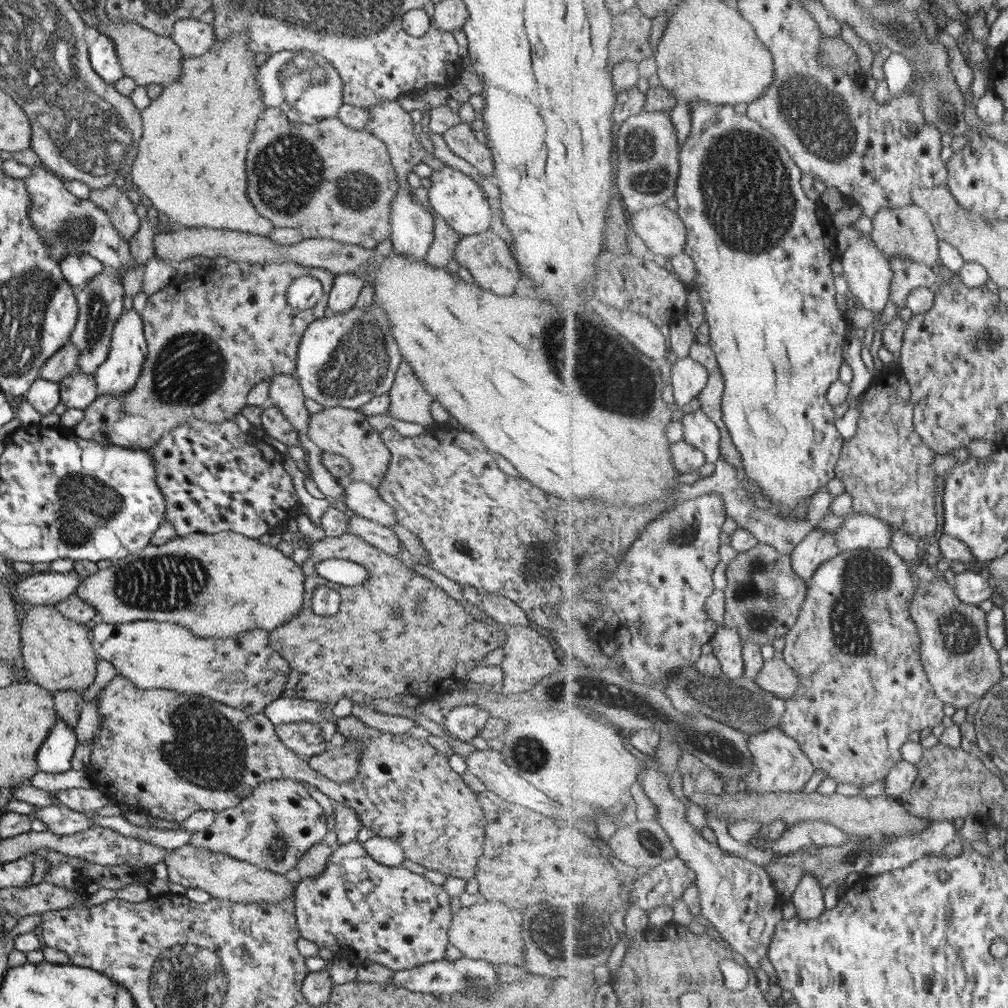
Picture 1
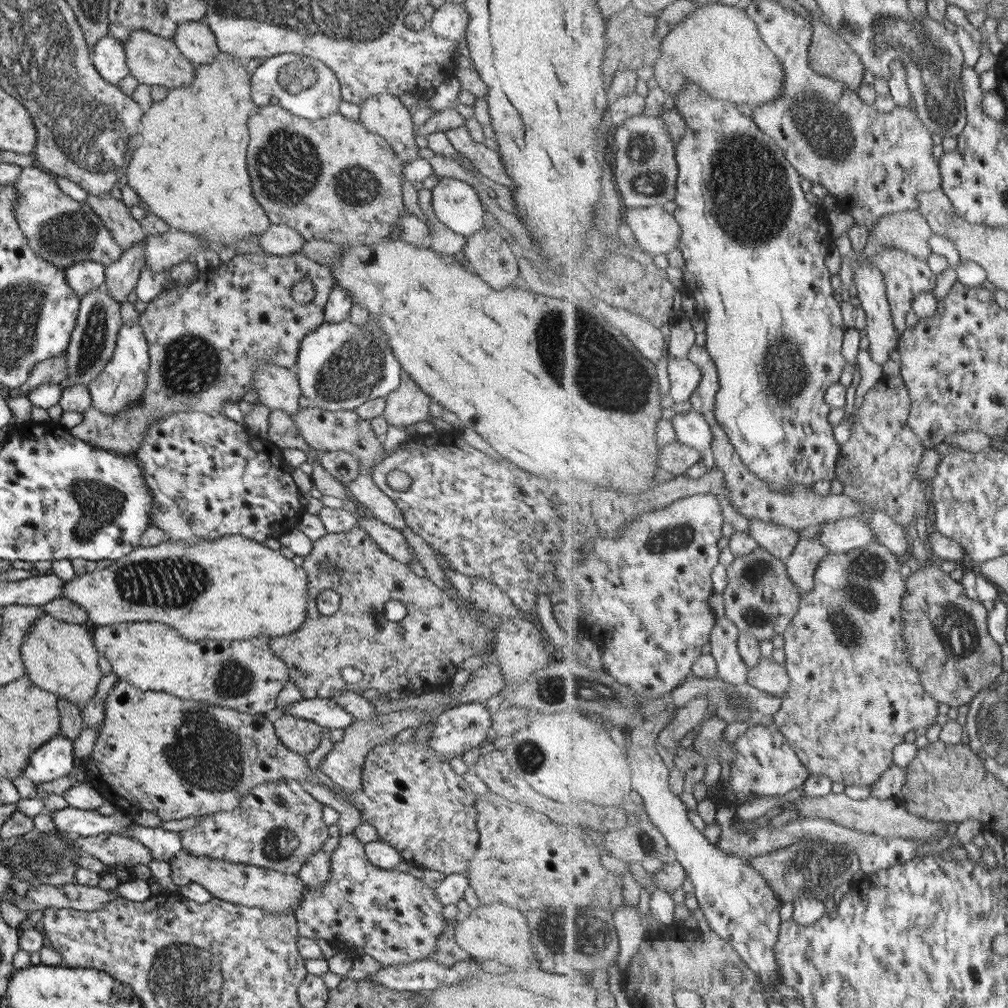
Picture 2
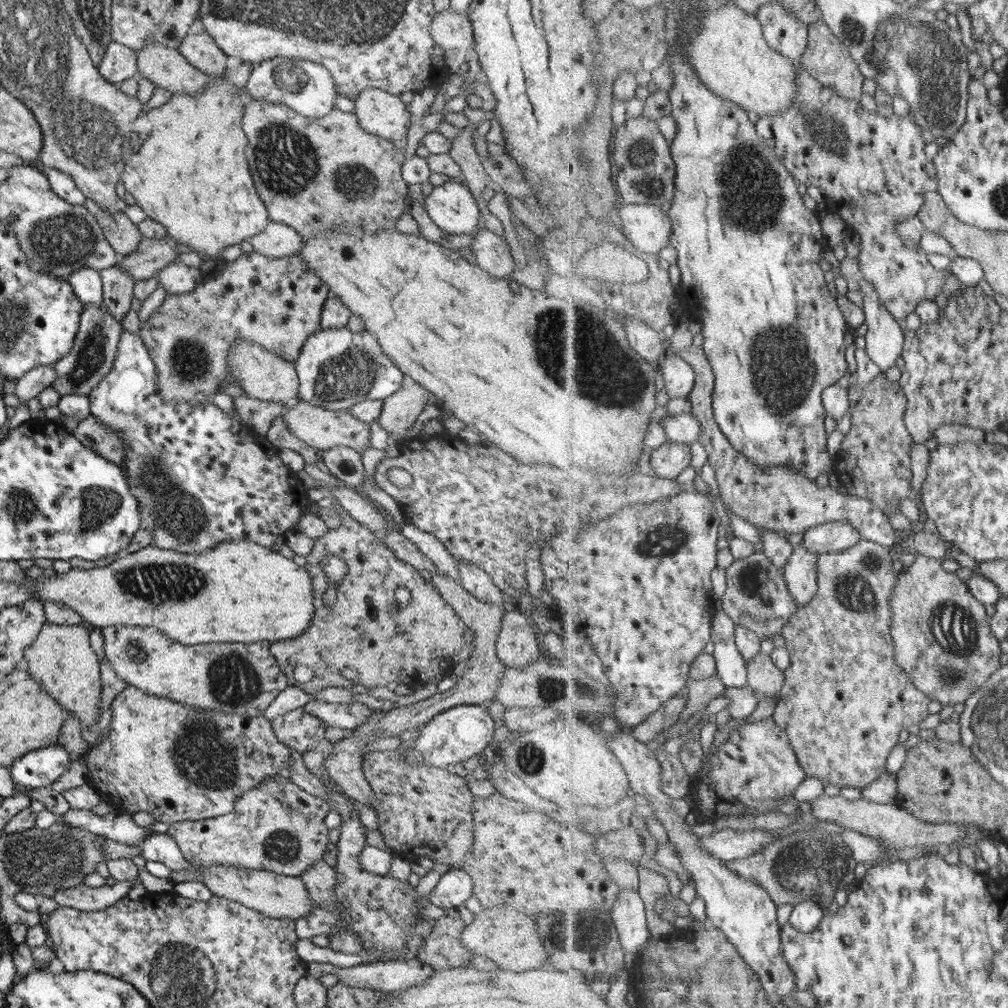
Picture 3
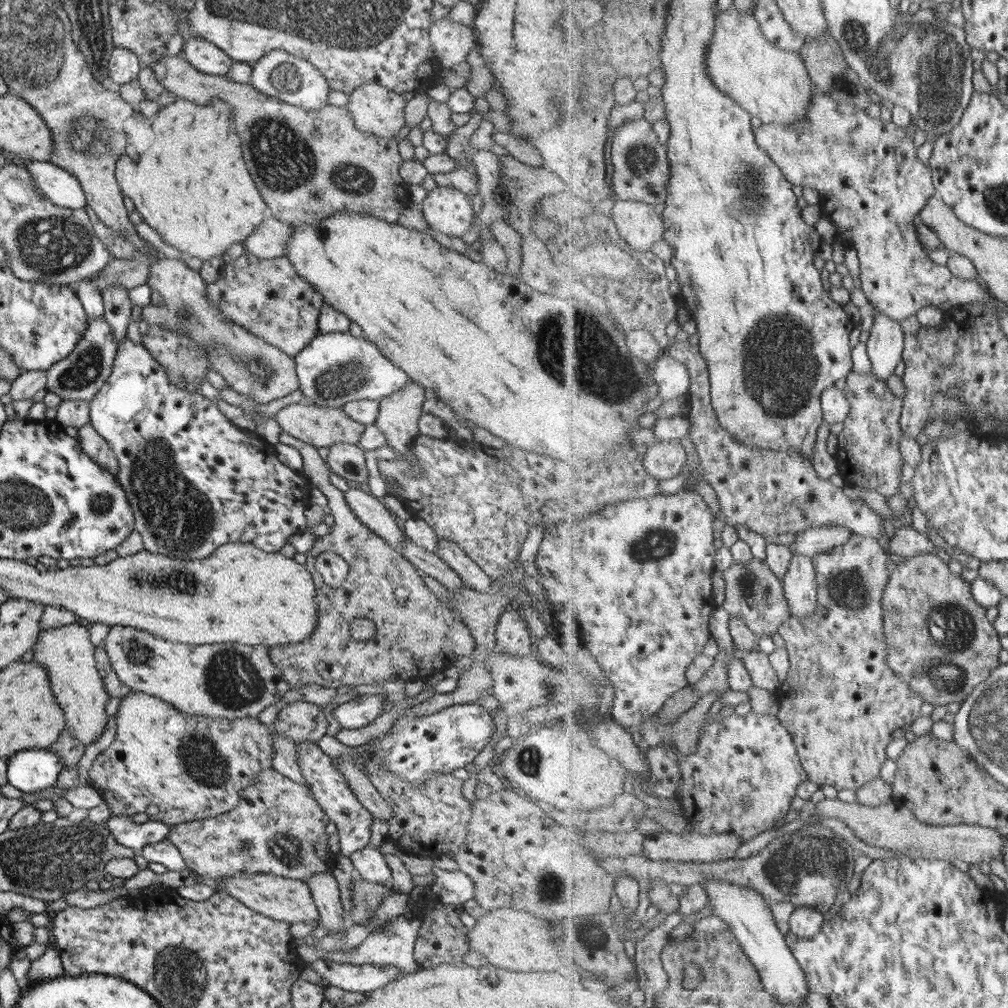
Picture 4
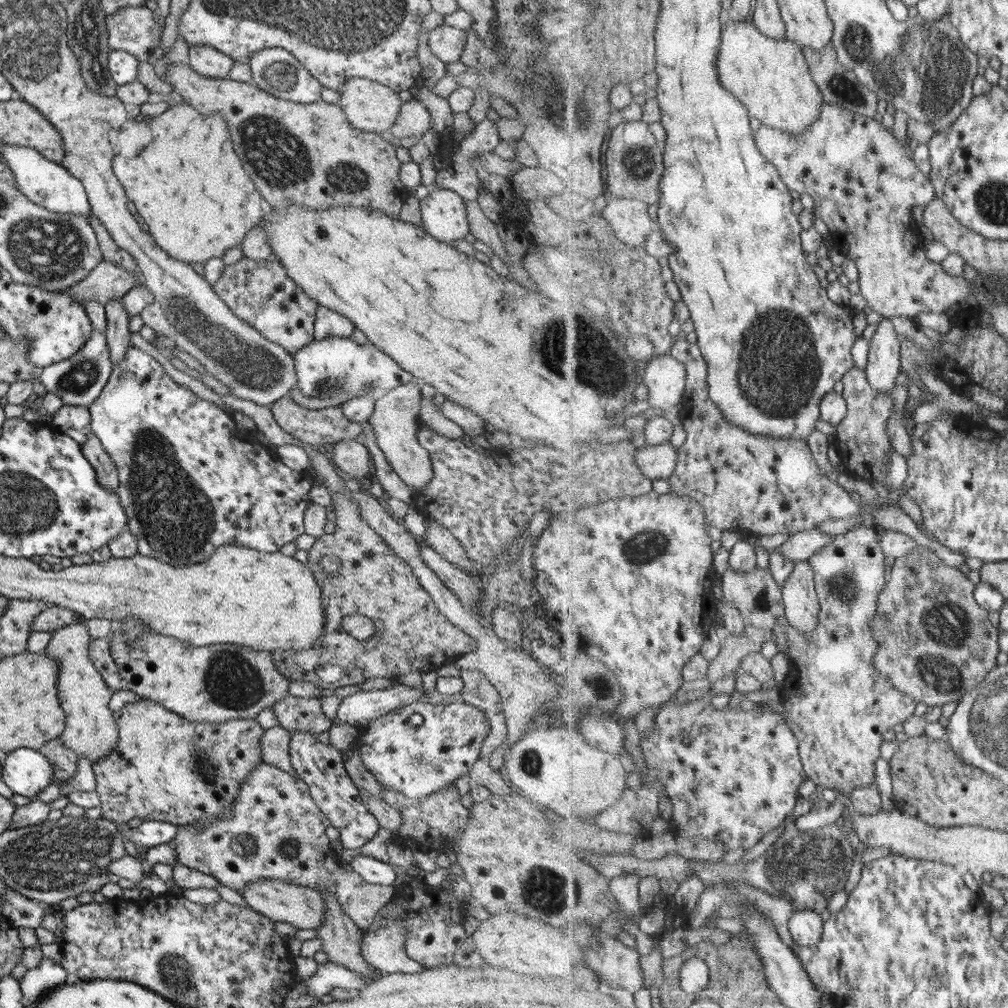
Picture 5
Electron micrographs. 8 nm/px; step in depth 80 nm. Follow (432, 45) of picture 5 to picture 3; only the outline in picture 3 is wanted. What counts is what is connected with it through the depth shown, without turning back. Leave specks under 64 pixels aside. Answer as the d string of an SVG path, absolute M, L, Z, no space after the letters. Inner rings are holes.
M447 7L441 12L434 13L428 33L431 40L441 48L445 75L456 74L465 60L465 55L473 48L472 28L468 15Z

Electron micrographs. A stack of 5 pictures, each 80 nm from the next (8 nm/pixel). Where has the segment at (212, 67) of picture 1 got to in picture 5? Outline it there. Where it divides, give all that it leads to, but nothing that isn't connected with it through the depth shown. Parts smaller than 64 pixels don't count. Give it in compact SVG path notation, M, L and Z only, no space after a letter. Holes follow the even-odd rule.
M182 100L150 118L148 129L151 141L139 155L126 158L117 154L113 157L113 176L121 184L125 197L133 202L135 212L147 224L151 238L171 258L187 264L203 264L209 258L220 258L226 250L240 244L247 231L262 220L261 196L253 182L249 182L249 176L245 176L239 158L233 152L225 119L217 113L202 115Z

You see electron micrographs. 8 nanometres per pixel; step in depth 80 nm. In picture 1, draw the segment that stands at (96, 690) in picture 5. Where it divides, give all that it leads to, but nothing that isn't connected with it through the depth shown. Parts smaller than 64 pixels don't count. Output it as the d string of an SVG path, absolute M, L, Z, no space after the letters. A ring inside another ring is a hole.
M24 605L24 617L20 618L21 662L29 682L47 691L74 690L83 692L95 678L97 656L89 638L88 625L65 618L53 605Z

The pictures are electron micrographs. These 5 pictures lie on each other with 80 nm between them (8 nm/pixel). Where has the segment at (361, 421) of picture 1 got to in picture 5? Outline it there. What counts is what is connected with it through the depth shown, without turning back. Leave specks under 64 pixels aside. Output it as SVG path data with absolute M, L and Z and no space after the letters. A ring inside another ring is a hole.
M281 397L267 407L281 431L297 438L305 445L308 444L316 448L323 445L339 446L343 440L354 440L362 430L359 423L346 420L338 405L335 404L329 408L321 408L321 410L307 410L307 408L299 407L289 397Z

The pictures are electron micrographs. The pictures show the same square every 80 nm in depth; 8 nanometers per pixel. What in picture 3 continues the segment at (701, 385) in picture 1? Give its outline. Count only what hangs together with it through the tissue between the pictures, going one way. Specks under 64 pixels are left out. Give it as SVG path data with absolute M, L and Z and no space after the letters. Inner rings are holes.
M663 354L660 365L664 390L669 399L689 398L696 384L697 373L692 364L679 354Z

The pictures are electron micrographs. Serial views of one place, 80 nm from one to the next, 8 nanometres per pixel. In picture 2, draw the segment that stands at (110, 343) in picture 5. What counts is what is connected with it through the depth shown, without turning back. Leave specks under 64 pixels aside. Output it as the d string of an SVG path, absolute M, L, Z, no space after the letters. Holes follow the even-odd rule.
M144 236L143 240L133 244L121 253L120 259L104 267L104 288L119 304L126 300L129 291L136 285L138 274L144 268Z

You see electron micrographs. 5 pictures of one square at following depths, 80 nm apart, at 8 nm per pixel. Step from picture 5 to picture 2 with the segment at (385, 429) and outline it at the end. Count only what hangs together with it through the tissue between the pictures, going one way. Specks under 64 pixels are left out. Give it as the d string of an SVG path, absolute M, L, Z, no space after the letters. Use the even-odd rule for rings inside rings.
M405 372L399 373L399 385L384 398L382 416L388 426L395 428L409 427L420 421L429 421L430 397L422 392L411 377Z

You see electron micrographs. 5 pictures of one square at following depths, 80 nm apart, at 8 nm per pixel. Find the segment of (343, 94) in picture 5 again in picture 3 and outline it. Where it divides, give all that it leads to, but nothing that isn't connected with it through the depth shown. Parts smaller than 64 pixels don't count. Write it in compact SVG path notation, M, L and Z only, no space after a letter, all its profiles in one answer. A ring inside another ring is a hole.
M364 88L353 100L359 126L403 150L411 114L398 95L378 88Z

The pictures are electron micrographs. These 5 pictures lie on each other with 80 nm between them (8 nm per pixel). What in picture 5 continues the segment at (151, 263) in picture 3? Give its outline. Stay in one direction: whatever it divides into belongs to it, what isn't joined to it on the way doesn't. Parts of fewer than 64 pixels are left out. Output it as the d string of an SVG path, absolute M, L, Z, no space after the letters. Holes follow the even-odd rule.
M102 260L83 280L65 291L81 306L86 300L94 300L104 306L108 300L120 299L135 283L133 273L114 265L111 261Z

